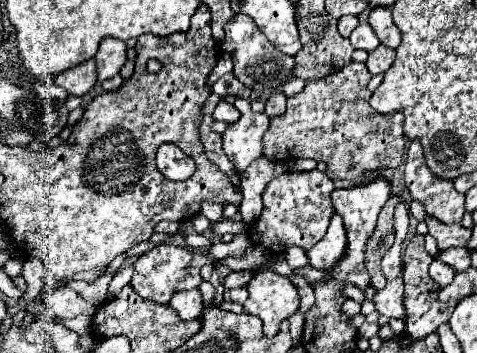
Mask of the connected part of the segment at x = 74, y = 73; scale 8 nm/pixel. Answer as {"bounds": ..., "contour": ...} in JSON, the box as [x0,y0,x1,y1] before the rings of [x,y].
{"bounds":[56,59,96,97],"contour":[[[90,59],[78,67],[72,67],[70,71],[64,71],[56,77],[56,85],[64,87],[70,95],[82,97],[96,85],[96,63]]]}

